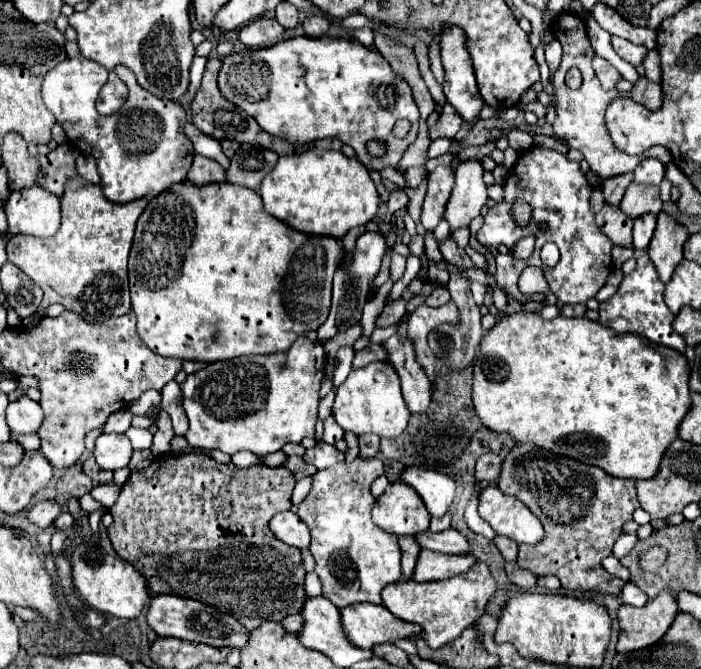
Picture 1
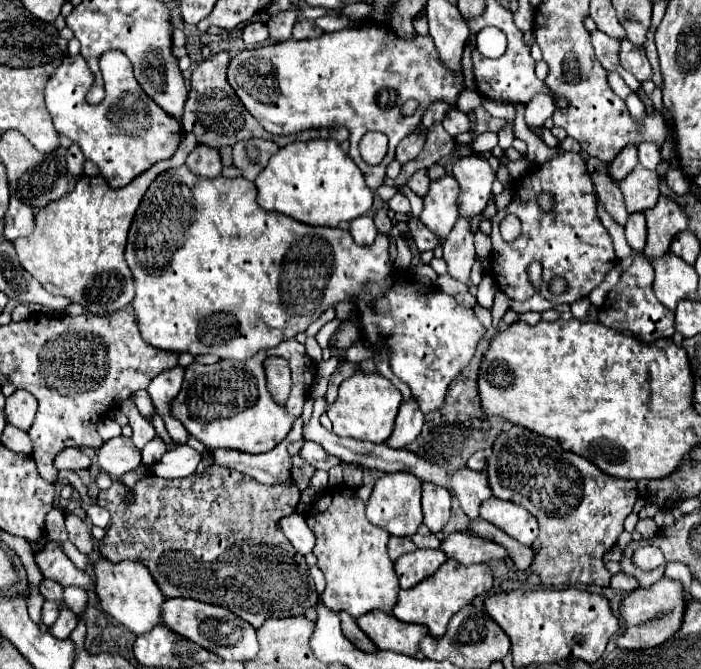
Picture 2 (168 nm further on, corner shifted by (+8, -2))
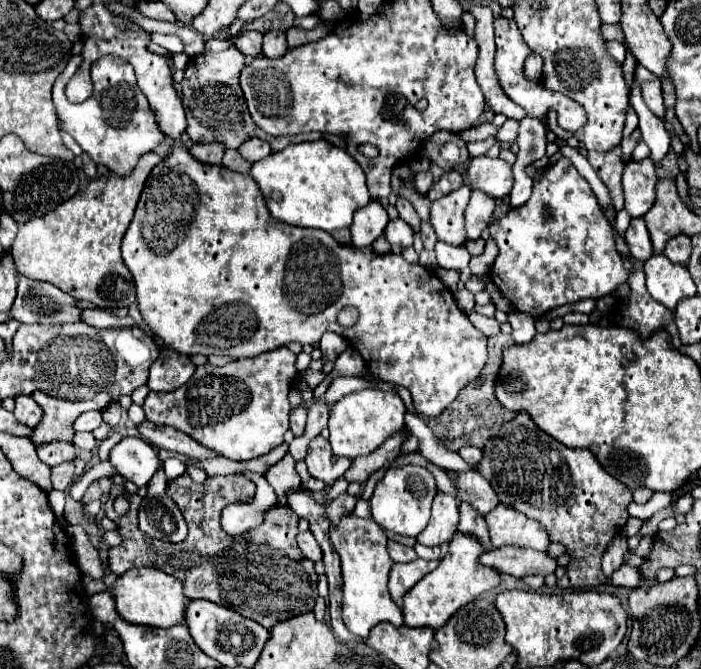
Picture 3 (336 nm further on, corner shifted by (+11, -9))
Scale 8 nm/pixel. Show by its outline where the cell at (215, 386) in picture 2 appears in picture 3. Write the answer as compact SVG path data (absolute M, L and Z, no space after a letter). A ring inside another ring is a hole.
M286 346L250 360L234 360L226 366L198 366L196 374L178 390L168 394L148 394L144 414L150 422L174 426L202 446L230 460L252 460L280 446L288 430L288 392L298 378L296 354Z

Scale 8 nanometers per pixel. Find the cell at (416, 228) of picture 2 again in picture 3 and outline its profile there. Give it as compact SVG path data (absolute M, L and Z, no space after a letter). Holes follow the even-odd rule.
M402 218L390 220L384 234L390 244L398 244L400 248L408 248L414 242L414 228L408 226L408 222L402 222Z

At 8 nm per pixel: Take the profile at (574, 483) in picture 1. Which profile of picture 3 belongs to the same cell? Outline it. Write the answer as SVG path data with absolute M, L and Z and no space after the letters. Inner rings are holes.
M516 414L514 420L506 422L504 436L492 438L492 442L486 442L484 446L484 458L478 466L478 472L492 484L502 504L526 514L528 518L534 518L544 524L550 542L560 542L566 548L566 556L570 556L570 562L566 564L566 576L556 582L558 588L596 588L600 584L606 584L608 578L604 576L600 562L602 554L610 546L610 542L620 534L628 520L626 506L632 502L632 492L628 486L612 478L588 450L578 448L570 450L568 446L556 442L528 418L528 414Z

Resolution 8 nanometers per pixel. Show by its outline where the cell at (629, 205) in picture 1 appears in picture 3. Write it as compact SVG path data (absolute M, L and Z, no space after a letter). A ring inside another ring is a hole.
M648 158L630 162L624 168L622 188L624 188L624 198L626 198L626 212L632 218L644 216L652 208L654 198L656 198L654 194L656 182L658 182L656 166L652 166Z

